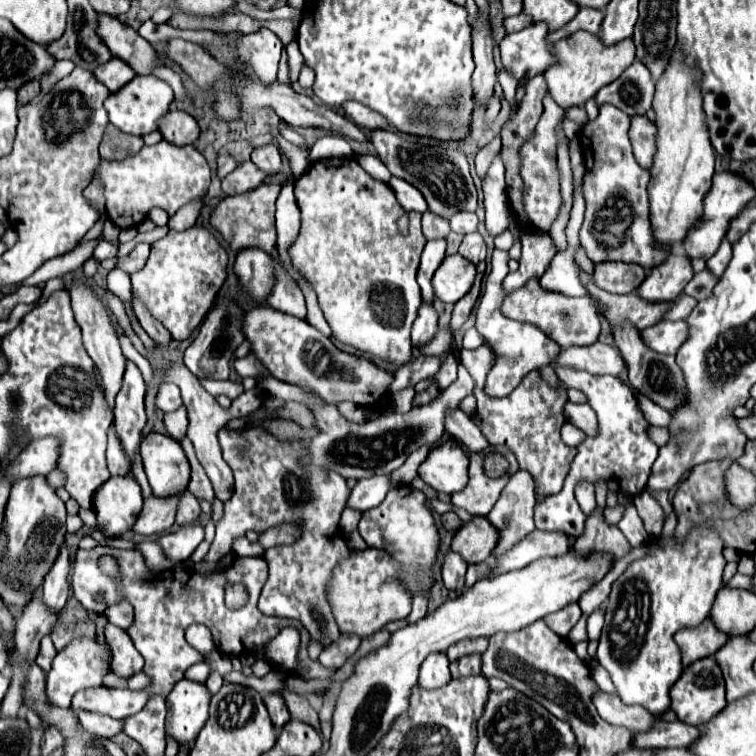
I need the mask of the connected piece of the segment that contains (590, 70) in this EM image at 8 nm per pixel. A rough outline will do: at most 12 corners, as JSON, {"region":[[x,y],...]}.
{"region":[[577,32],[543,76],[565,110],[583,106],[635,60],[633,38]]}

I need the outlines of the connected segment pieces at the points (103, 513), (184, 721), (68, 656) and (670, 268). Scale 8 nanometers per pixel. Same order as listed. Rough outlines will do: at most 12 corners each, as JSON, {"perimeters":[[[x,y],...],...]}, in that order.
{"perimeters":[[[133,476],[109,478],[93,498],[97,530],[133,530],[143,496]],[[181,680],[167,696],[167,736],[191,746],[209,718],[205,684]],[[73,640],[47,674],[47,702],[69,708],[73,694],[101,686],[111,652]],[[681,244],[649,270],[637,296],[673,302],[693,278]]]}

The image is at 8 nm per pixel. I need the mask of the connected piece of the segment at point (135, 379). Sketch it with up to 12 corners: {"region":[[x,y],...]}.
{"region":[[127,362],[115,398],[115,432],[129,454],[139,454],[145,426],[145,384]]}

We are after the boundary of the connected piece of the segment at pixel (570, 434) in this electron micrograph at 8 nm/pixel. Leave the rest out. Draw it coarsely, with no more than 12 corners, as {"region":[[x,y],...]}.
{"region":[[567,421],[560,433],[565,444],[578,446],[586,436]]}

